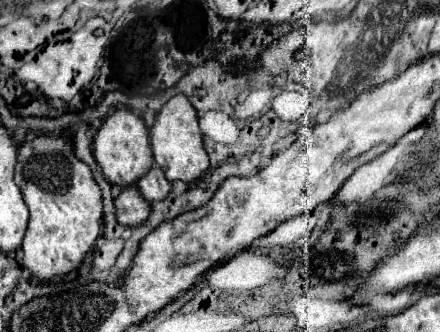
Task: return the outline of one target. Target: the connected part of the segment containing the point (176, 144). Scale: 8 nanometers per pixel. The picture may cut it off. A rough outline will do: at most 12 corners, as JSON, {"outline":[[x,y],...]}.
{"outline":[[176,94],[150,130],[168,182],[210,166],[196,110]]}

